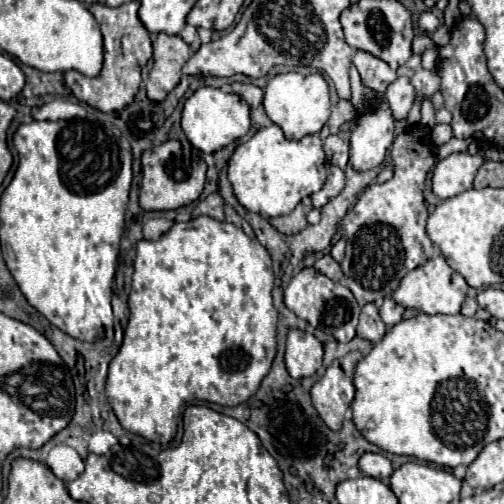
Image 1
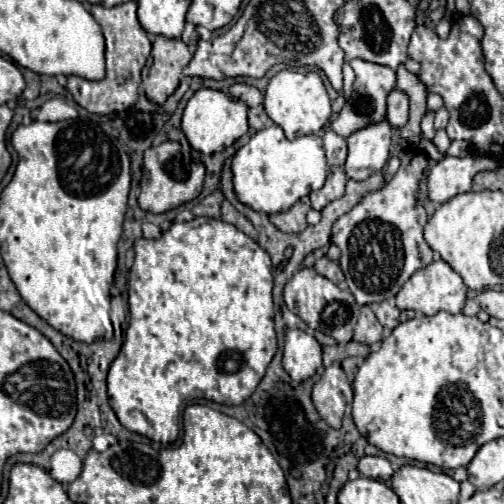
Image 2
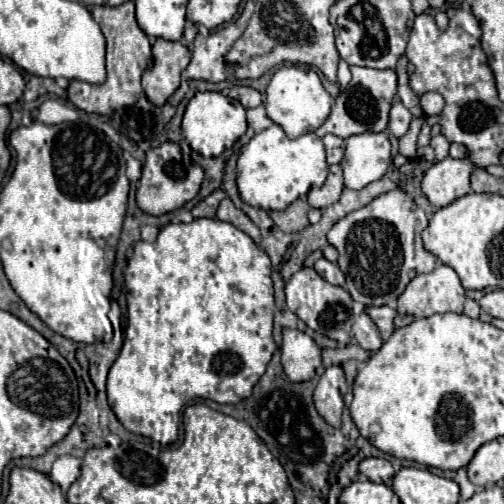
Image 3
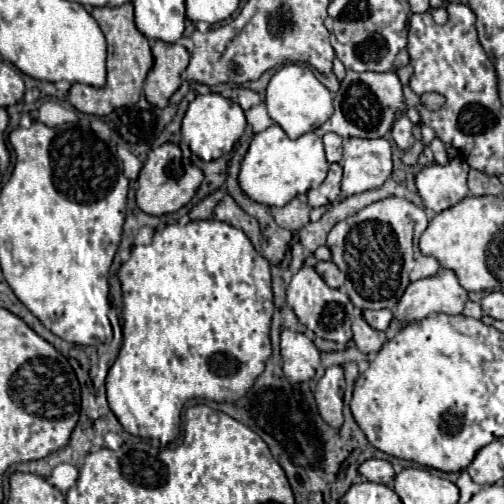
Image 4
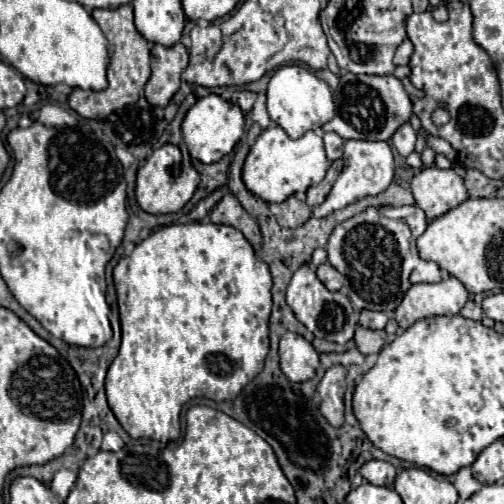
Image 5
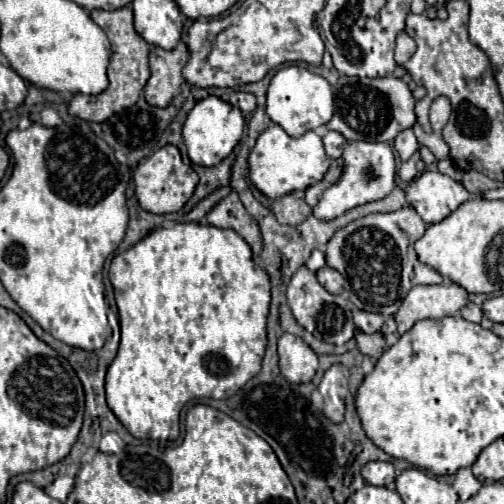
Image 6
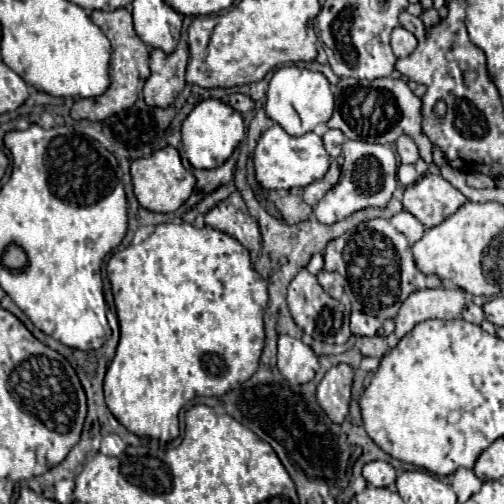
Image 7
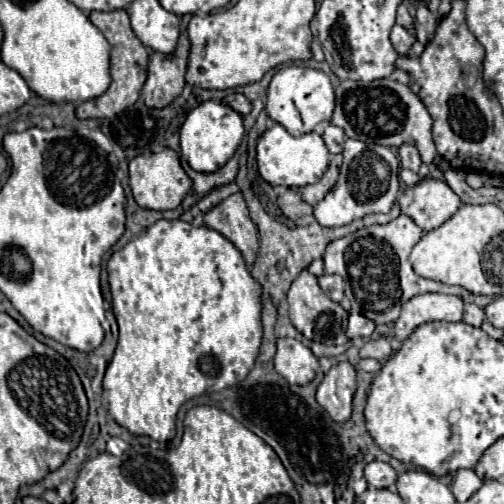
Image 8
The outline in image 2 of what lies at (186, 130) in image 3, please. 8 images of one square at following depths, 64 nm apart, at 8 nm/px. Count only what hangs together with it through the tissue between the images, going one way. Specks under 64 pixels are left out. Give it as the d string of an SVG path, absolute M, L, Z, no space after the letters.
M200 88L198 92L194 92L194 96L188 100L188 104L184 108L181 129L194 150L198 150L202 154L216 154L228 146L232 146L240 136L244 136L248 132L246 114L248 114L248 106L242 100L236 100L220 90Z

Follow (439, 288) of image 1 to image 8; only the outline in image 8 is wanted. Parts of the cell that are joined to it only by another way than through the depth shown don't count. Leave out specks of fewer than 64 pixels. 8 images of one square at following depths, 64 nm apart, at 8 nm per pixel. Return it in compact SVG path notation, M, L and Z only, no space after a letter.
M420 294L420 296L414 296L412 300L408 300L402 306L400 318L396 320L394 338L404 342L420 324L426 324L426 322L460 322L462 320L462 310L464 310L464 302L458 296L448 296L448 294Z

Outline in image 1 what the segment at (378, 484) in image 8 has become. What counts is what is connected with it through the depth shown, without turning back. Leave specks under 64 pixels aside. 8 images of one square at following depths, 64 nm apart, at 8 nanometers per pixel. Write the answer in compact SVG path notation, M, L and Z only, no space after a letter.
M364 454L358 462L358 468L360 468L362 474L372 476L372 478L384 482L384 484L388 484L390 474L392 474L392 464L382 454Z

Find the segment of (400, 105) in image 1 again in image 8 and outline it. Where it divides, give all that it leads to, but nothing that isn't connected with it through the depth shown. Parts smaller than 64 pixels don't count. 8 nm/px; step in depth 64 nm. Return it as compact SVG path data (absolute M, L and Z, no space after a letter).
M400 146L398 154L400 154L400 160L402 160L402 168L418 172L422 160L420 160L420 154L418 154L418 150L414 146Z

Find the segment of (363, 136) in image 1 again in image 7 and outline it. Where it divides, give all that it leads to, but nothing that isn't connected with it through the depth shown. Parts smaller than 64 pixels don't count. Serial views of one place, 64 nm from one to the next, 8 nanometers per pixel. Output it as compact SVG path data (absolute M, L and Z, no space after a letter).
M346 140L342 144L342 178L340 182L326 192L326 196L314 206L314 216L322 224L334 224L358 210L364 208L386 208L394 190L396 190L396 154L388 144L370 144L370 142L356 142Z

